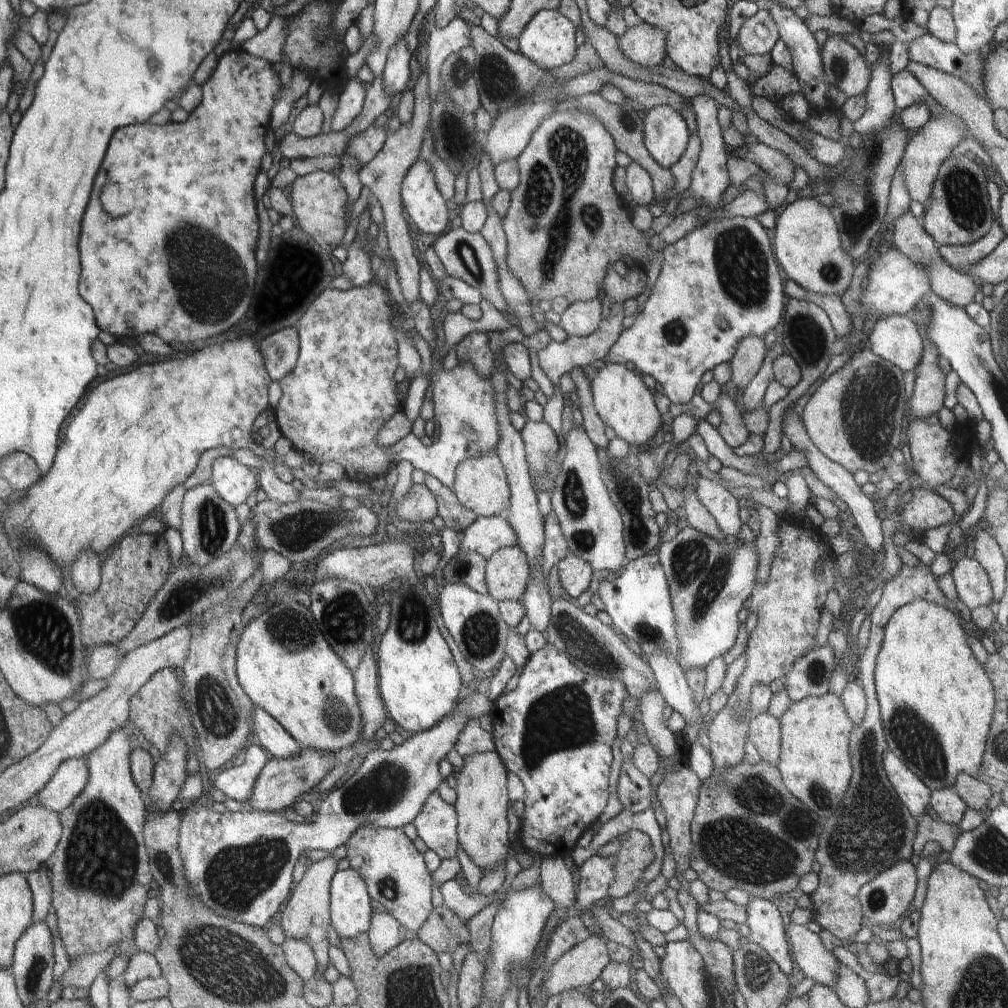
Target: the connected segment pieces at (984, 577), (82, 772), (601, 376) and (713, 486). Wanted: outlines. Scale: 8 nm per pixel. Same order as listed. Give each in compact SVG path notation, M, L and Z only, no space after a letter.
M960 558L949 573L954 580L958 598L970 610L986 608L994 600L990 580L984 567L973 558Z
M86 758L66 760L54 772L50 782L38 792L38 800L44 808L56 813L70 806L88 782L88 764Z
M606 363L604 368L598 367L595 380L592 380L593 403L597 413L600 415L602 422L606 426L610 426L620 440L624 440L628 446L639 447L644 444L654 444L654 438L660 428L664 426L662 418L656 404L654 403L651 390L644 384L640 374L634 370L628 370L625 364Z
M698 476L696 480L698 481L696 494L698 494L700 502L712 514L712 518L716 520L720 532L727 538L738 536L740 528L742 528L738 499L732 496L730 491L716 478L706 479Z

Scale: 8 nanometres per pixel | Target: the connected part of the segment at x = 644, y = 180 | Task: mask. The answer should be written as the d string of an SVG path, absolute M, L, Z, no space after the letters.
M632 161L626 169L626 186L628 187L629 201L622 197L629 209L635 206L649 206L652 203L654 189L652 179L647 170L644 170L638 162Z

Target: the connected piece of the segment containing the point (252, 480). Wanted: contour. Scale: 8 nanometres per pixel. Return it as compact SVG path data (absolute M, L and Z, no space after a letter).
M233 456L218 457L211 474L211 486L230 506L242 504L257 490L256 473Z

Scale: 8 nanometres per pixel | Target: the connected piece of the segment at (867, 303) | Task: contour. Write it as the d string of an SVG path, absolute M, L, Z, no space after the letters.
M898 248L884 252L878 256L878 260L870 266L870 274L866 276L866 290L860 298L860 308L864 314L872 314L878 317L896 315L908 315L916 304L931 291L928 274L924 268L918 268L906 254L902 254Z

